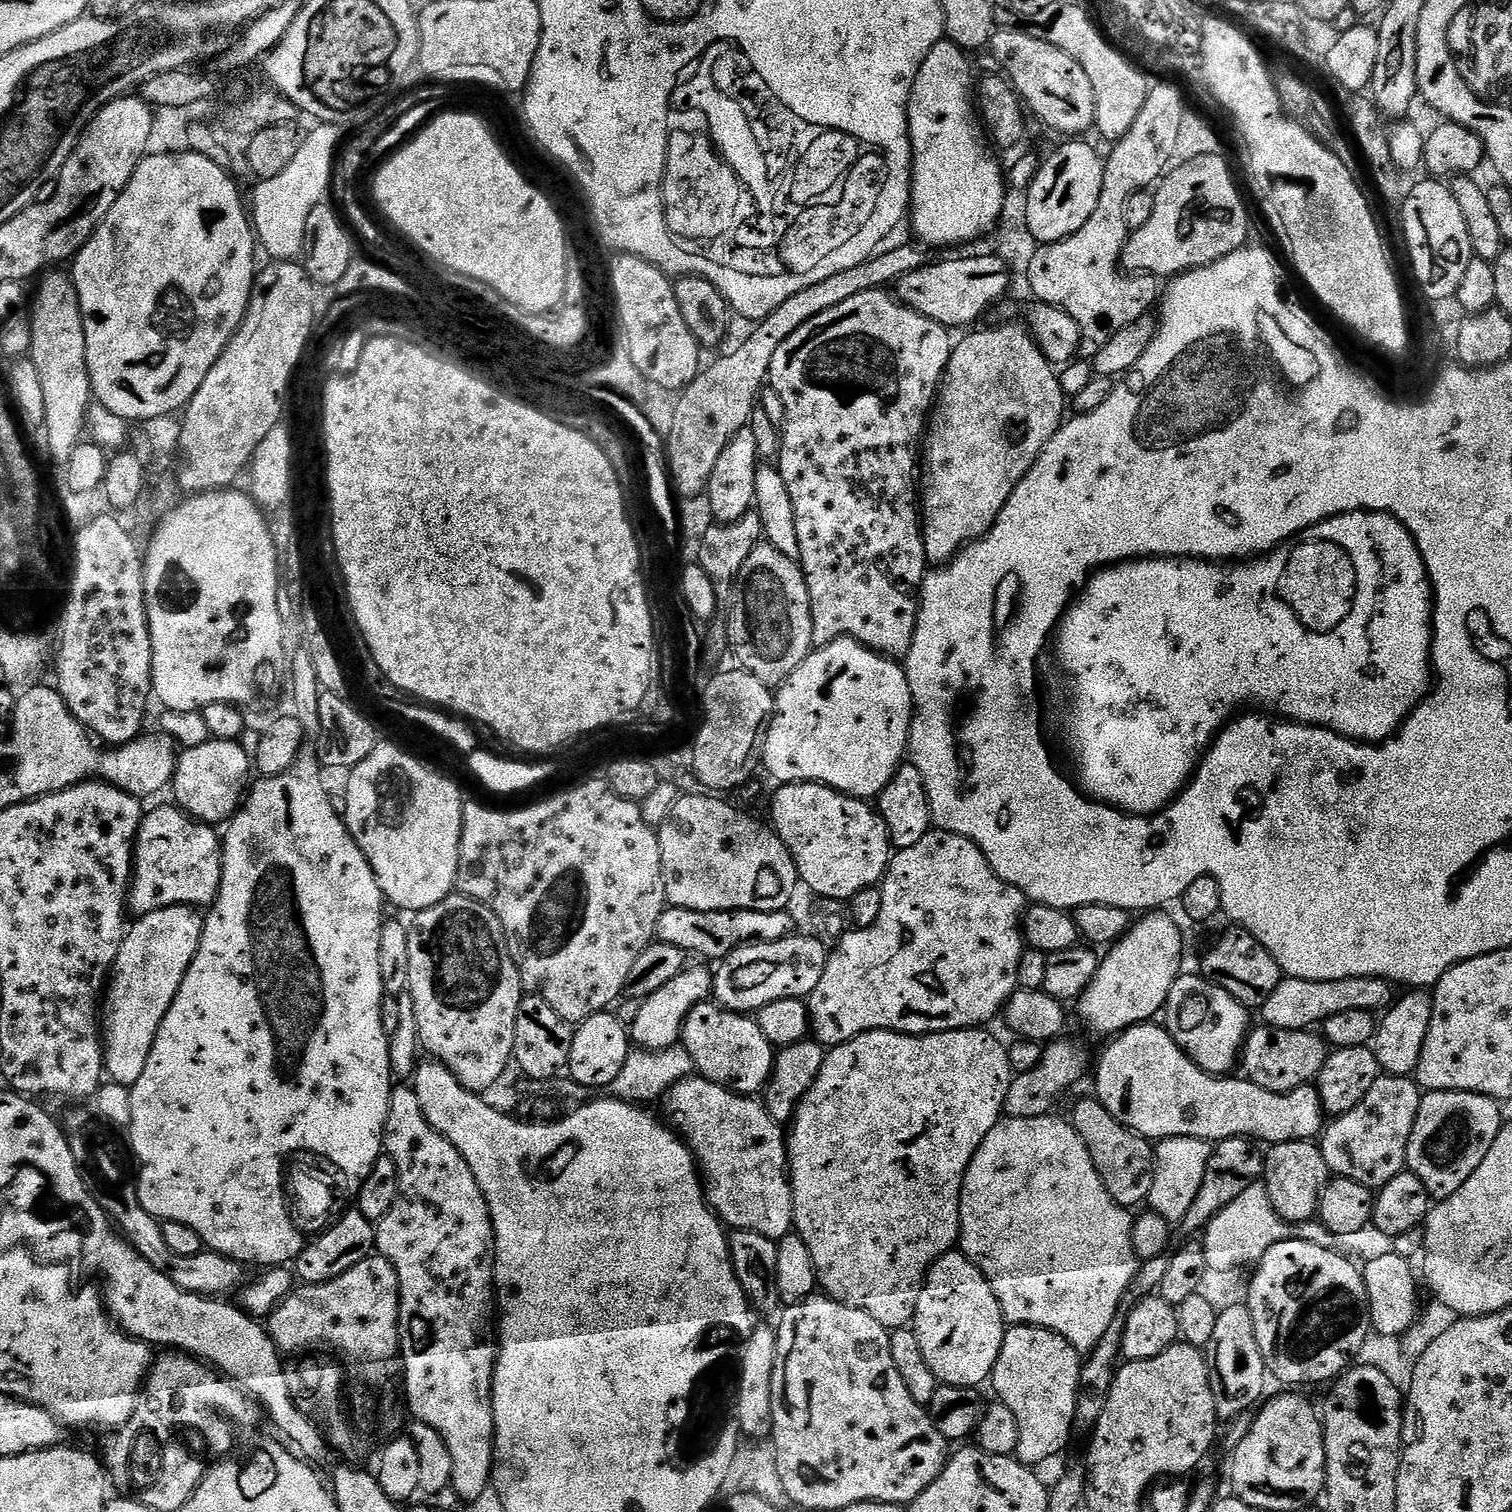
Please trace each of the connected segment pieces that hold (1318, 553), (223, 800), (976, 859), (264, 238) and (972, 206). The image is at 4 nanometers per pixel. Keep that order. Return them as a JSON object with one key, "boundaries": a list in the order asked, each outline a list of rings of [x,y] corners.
{"boundaries":[[[[1321,540],[1303,541],[1304,544],[1296,547],[1292,554],[1287,555],[1282,578],[1279,579],[1279,599],[1291,609],[1289,610],[1305,629],[1310,632],[1328,633],[1336,629],[1350,614],[1353,600],[1356,597],[1357,574],[1350,556],[1340,546],[1333,543],[1324,543]]],[[[209,742],[179,753],[170,792],[176,795],[175,803],[179,808],[193,820],[220,826],[236,815],[246,796],[248,768],[250,772],[250,752],[242,745],[240,742]]],[[[930,830],[922,838],[918,838],[918,842],[914,842],[914,846],[909,848],[899,849],[888,862],[888,870],[884,873],[884,879],[879,885],[880,893],[882,894],[882,914],[878,914],[878,922],[874,922],[874,926],[869,928],[856,928],[848,930],[844,933],[839,941],[828,953],[828,961],[826,962],[826,970],[822,970],[822,978],[818,981],[818,986],[814,986],[814,990],[806,998],[808,1006],[808,1022],[810,1025],[811,1035],[816,1043],[824,1045],[825,1049],[831,1050],[837,1048],[840,1044],[850,1042],[855,1036],[861,1036],[863,1032],[905,1032],[908,1036],[928,1036],[931,1032],[953,1032],[959,1028],[980,1028],[987,1020],[992,1020],[1001,1015],[1005,1004],[1008,1003],[1013,992],[1018,988],[1018,962],[1022,958],[1026,947],[1024,933],[1022,931],[1022,921],[1026,911],[1026,897],[1020,893],[1017,888],[1010,886],[1002,878],[998,878],[998,874],[994,874],[994,870],[990,866],[990,862],[986,862],[986,858],[982,854],[982,850],[978,850],[978,846],[974,842],[970,842],[970,838],[959,836],[953,832],[941,832],[939,830]]],[[[317,123],[316,129],[312,133],[305,135],[300,142],[298,154],[294,154],[290,166],[286,166],[286,170],[282,170],[282,174],[278,174],[278,178],[266,178],[259,181],[255,186],[256,193],[250,198],[250,219],[254,225],[254,231],[259,247],[269,252],[273,261],[291,260],[295,261],[297,257],[303,253],[304,239],[306,238],[306,222],[310,219],[310,213],[314,210],[314,206],[325,203],[328,187],[332,184],[332,176],[334,180],[334,165],[338,160],[338,149],[342,144],[342,136],[340,140],[341,125],[338,124],[322,124]]],[[[939,40],[922,62],[908,99],[908,137],[912,143],[910,224],[912,220],[916,240],[929,249],[968,244],[986,235],[1003,214],[1006,172],[988,153],[989,145],[974,107],[972,68],[964,56],[965,49],[953,40]]]]}

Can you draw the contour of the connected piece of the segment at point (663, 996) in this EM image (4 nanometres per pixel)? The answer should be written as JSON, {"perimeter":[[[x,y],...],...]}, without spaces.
{"perimeter":[[[685,967],[678,978],[670,978],[662,990],[654,990],[654,994],[640,1000],[638,1018],[630,1025],[630,1040],[637,1049],[657,1052],[663,1048],[674,1048],[681,1043],[684,1034],[684,1023],[694,1010],[694,1006],[705,1003],[712,996],[711,971],[704,968]]]}

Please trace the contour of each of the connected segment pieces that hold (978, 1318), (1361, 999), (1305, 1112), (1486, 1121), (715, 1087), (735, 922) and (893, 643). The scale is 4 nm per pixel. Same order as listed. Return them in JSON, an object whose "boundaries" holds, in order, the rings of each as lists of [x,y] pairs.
{"boundaries":[[[[953,1250],[933,1262],[932,1268],[924,1277],[924,1285],[918,1298],[914,1331],[918,1346],[922,1346],[926,1366],[934,1370],[940,1384],[975,1388],[991,1377],[998,1362],[998,1354],[1002,1350],[1006,1321],[998,1306],[998,1298],[994,1298],[994,1290],[990,1290],[990,1282],[986,1282],[978,1266],[974,1266],[974,1262],[970,1262],[963,1252]]],[[[1289,976],[1281,979],[1280,985],[1266,998],[1262,1006],[1263,1023],[1278,1030],[1308,1030],[1323,1025],[1334,1014],[1346,1014],[1346,1010],[1362,1010],[1373,1014],[1387,1009],[1394,999],[1393,985],[1376,976],[1366,978],[1338,978],[1330,982],[1303,980]]],[[[1156,1022],[1146,1024],[1136,1024],[1132,1028],[1127,1028],[1124,1032],[1118,1032],[1115,1036],[1107,1041],[1108,1044],[1100,1052],[1100,1061],[1096,1064],[1096,1092],[1095,1099],[1102,1102],[1102,1106],[1106,1106],[1106,1110],[1110,1110],[1110,1114],[1114,1114],[1114,1118],[1118,1122],[1122,1122],[1122,1126],[1126,1126],[1136,1135],[1144,1137],[1149,1142],[1159,1142],[1169,1140],[1170,1138],[1178,1138],[1185,1136],[1186,1138],[1194,1138],[1201,1142],[1219,1142],[1228,1139],[1247,1138],[1249,1141],[1258,1142],[1261,1140],[1264,1146],[1273,1144],[1281,1144],[1282,1142],[1302,1142],[1303,1140],[1315,1141],[1317,1137],[1323,1133],[1326,1127],[1326,1113],[1322,1102],[1320,1101],[1320,1091],[1316,1089],[1315,1083],[1303,1084],[1301,1088],[1295,1088],[1289,1092],[1271,1092],[1262,1086],[1258,1086],[1252,1080],[1247,1078],[1239,1078],[1235,1080],[1235,1075],[1211,1076],[1206,1070],[1202,1070],[1194,1061],[1188,1057],[1181,1048],[1176,1045],[1174,1038],[1168,1032],[1167,1027],[1156,1025]]],[[[1424,1092],[1421,1095],[1418,1118],[1414,1118],[1414,1130],[1410,1130],[1406,1168],[1427,1186],[1433,1201],[1448,1200],[1482,1166],[1486,1150],[1494,1146],[1494,1138],[1498,1138],[1502,1127],[1500,1108],[1497,1101],[1482,1094]]],[[[689,1078],[678,1082],[663,1097],[662,1105],[668,1111],[671,1127],[692,1149],[702,1173],[704,1194],[709,1208],[729,1229],[754,1230],[766,1238],[780,1241],[793,1231],[792,1183],[788,1181],[788,1146],[786,1132],[768,1113],[759,1099],[742,1096],[722,1084],[703,1078]]],[[[665,907],[662,918],[658,918],[656,940],[662,944],[678,946],[685,954],[705,956],[719,962],[729,956],[735,948],[757,942],[765,944],[793,935],[794,927],[787,911],[763,912],[762,910],[738,910],[737,912],[699,912],[685,908]]],[[[875,290],[856,294],[839,306],[822,310],[822,314],[818,314],[818,318],[810,318],[806,326],[798,326],[798,330],[794,330],[794,334],[782,342],[778,355],[770,362],[767,383],[776,391],[778,398],[782,398],[784,407],[784,423],[779,429],[778,467],[782,482],[786,482],[786,490],[790,492],[790,502],[794,502],[794,527],[798,532],[800,551],[798,563],[804,571],[810,594],[813,645],[829,644],[840,636],[848,636],[885,656],[907,657],[916,629],[916,616],[920,613],[918,589],[923,585],[929,567],[922,535],[922,512],[918,507],[918,449],[940,382],[944,379],[948,359],[952,357],[954,340],[948,336],[951,336],[949,329],[943,324],[918,314],[913,308],[907,308],[891,291]]]]}

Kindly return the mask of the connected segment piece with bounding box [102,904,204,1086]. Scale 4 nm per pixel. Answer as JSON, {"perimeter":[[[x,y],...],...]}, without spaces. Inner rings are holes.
{"perimeter":[[[175,904],[139,917],[135,921],[136,925],[133,928],[131,925],[125,931],[114,965],[114,975],[107,985],[106,999],[102,1004],[104,1071],[113,1084],[134,1085],[138,1078],[142,1078],[142,1070],[146,1070],[146,1058],[150,1058],[158,1026],[162,1026],[162,1018],[166,1018],[166,1010],[170,1010],[178,994],[178,986],[182,986],[182,978],[186,978],[186,970],[190,970],[190,962],[194,962],[194,954],[198,954],[204,933],[204,916],[196,912],[199,911],[195,907]]]}

